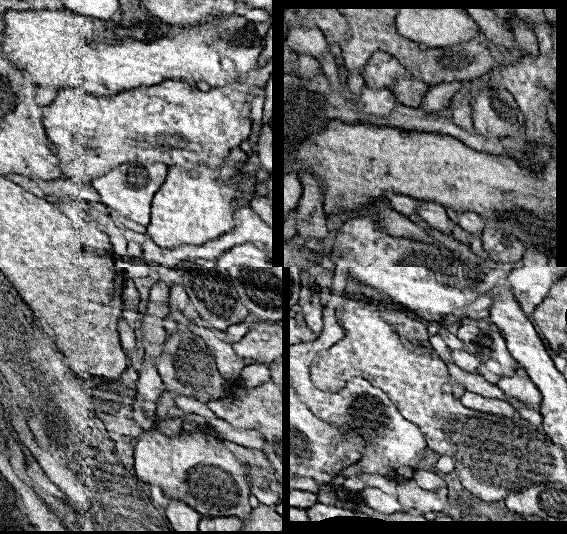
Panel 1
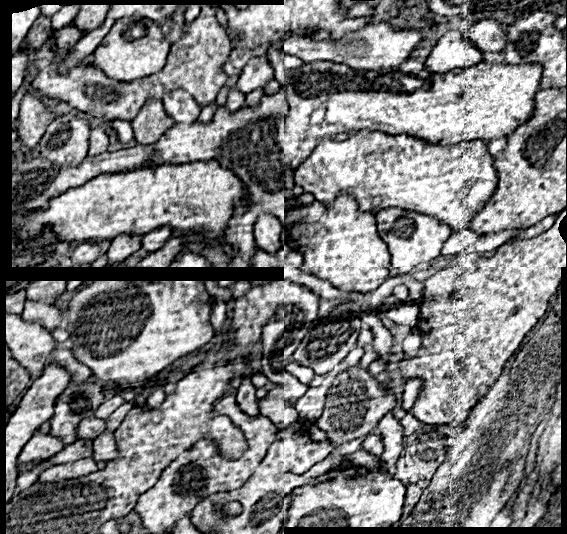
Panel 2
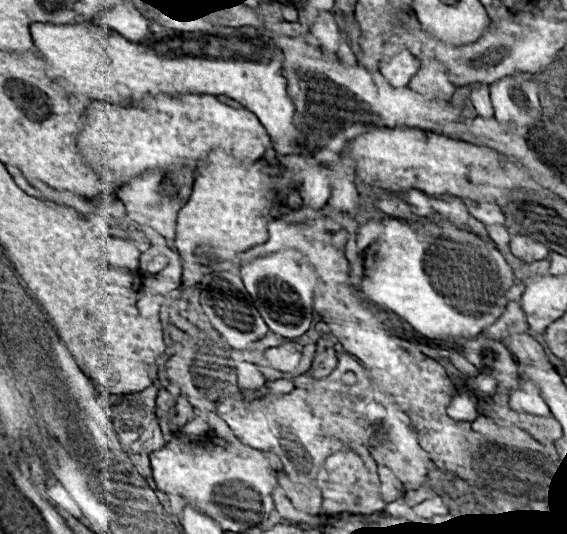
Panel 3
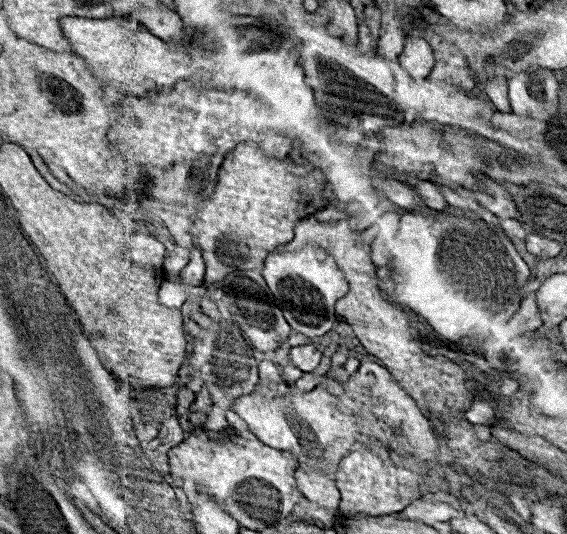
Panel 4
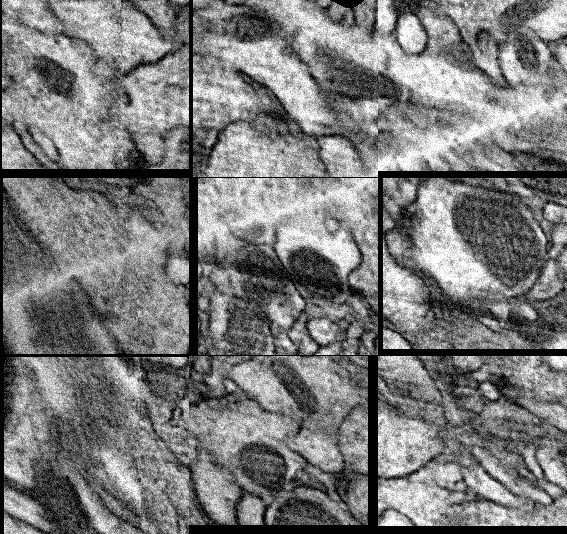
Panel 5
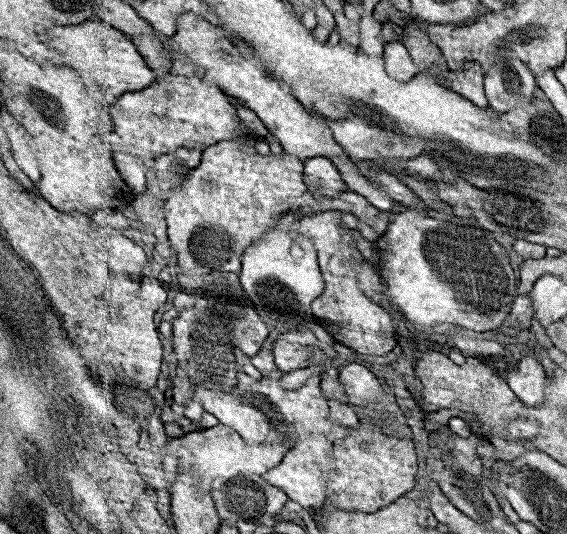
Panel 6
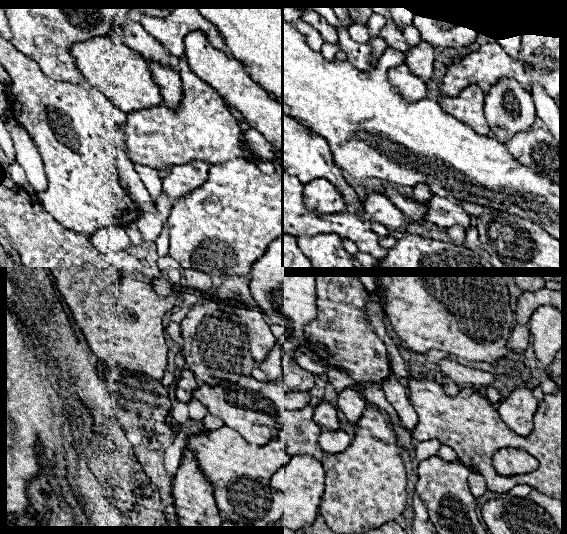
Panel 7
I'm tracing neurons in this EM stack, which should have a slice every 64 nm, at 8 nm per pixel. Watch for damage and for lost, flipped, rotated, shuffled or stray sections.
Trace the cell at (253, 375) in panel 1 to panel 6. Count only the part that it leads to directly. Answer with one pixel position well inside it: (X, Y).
(290, 380)

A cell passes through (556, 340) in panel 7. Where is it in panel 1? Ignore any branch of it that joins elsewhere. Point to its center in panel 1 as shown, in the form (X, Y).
(530, 284)

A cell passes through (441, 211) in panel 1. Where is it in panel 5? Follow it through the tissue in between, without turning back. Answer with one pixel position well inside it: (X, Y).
(461, 163)

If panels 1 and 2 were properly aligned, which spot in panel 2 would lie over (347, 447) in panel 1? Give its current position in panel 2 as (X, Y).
(209, 517)

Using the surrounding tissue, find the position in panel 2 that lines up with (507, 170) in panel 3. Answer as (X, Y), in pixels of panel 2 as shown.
(74, 203)

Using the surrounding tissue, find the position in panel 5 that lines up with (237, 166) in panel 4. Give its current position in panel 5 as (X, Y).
(229, 147)

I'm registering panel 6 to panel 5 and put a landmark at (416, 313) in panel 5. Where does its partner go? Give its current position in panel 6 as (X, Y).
(383, 347)

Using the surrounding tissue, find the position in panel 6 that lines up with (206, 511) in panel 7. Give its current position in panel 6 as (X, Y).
(205, 509)

